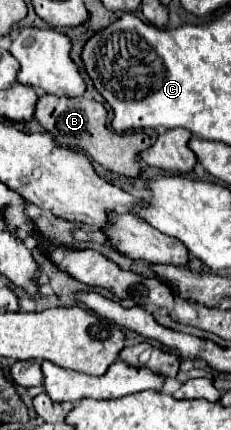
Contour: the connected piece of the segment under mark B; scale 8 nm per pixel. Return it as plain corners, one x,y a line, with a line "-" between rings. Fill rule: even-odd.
41,94
35,104
37,122
53,136
59,146
69,146
73,150
83,150
91,160
99,162
103,168
123,174
123,176
139,176
141,166
135,162
141,150
151,146
151,138
145,132
133,134
117,134
107,128
107,112
103,104
95,102
87,94
81,98
65,98
53,94

